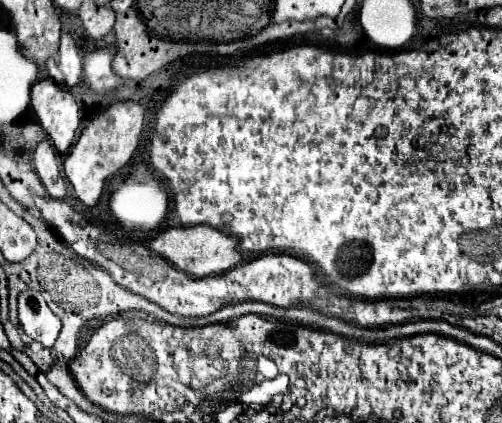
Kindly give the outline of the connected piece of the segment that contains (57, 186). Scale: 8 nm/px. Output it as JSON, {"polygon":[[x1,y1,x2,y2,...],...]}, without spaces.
{"polygon":[[48,139,38,143,34,151,34,167,48,195,52,199,62,199,66,195,66,179,62,179,60,173,60,155,56,153]]}

